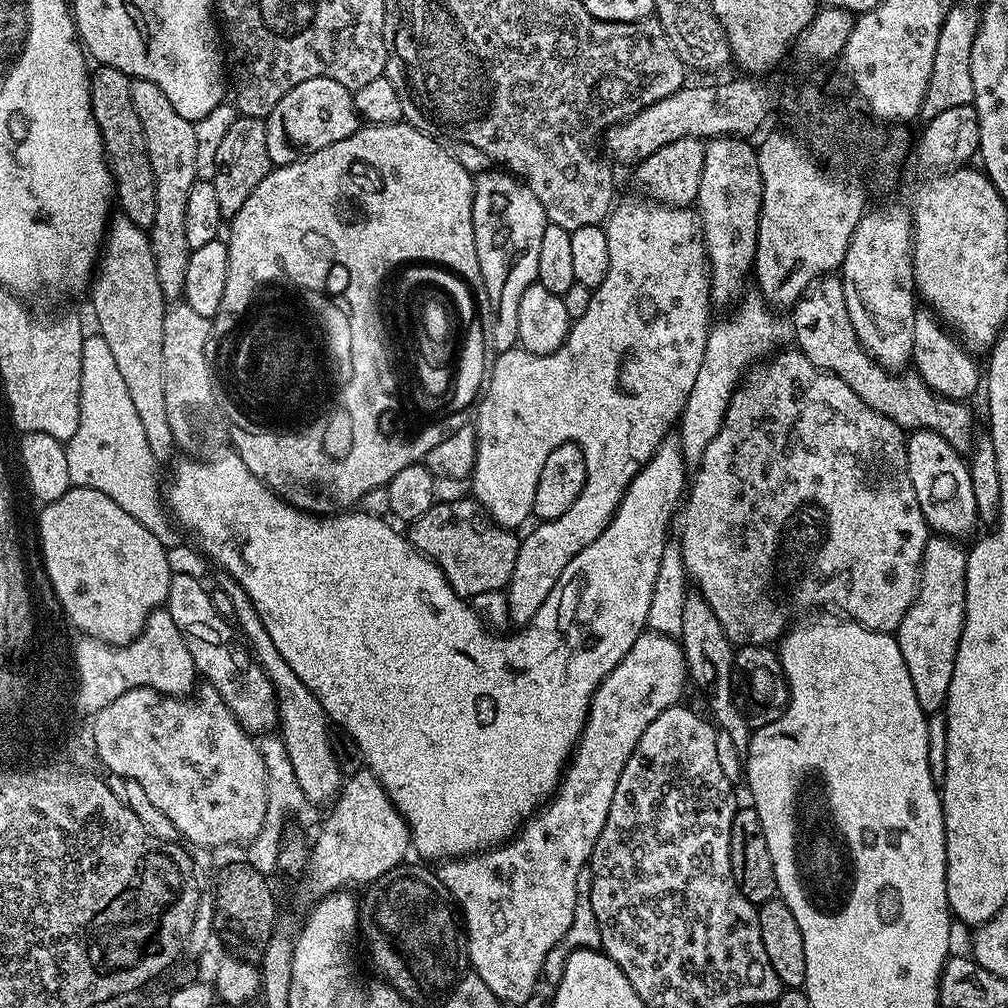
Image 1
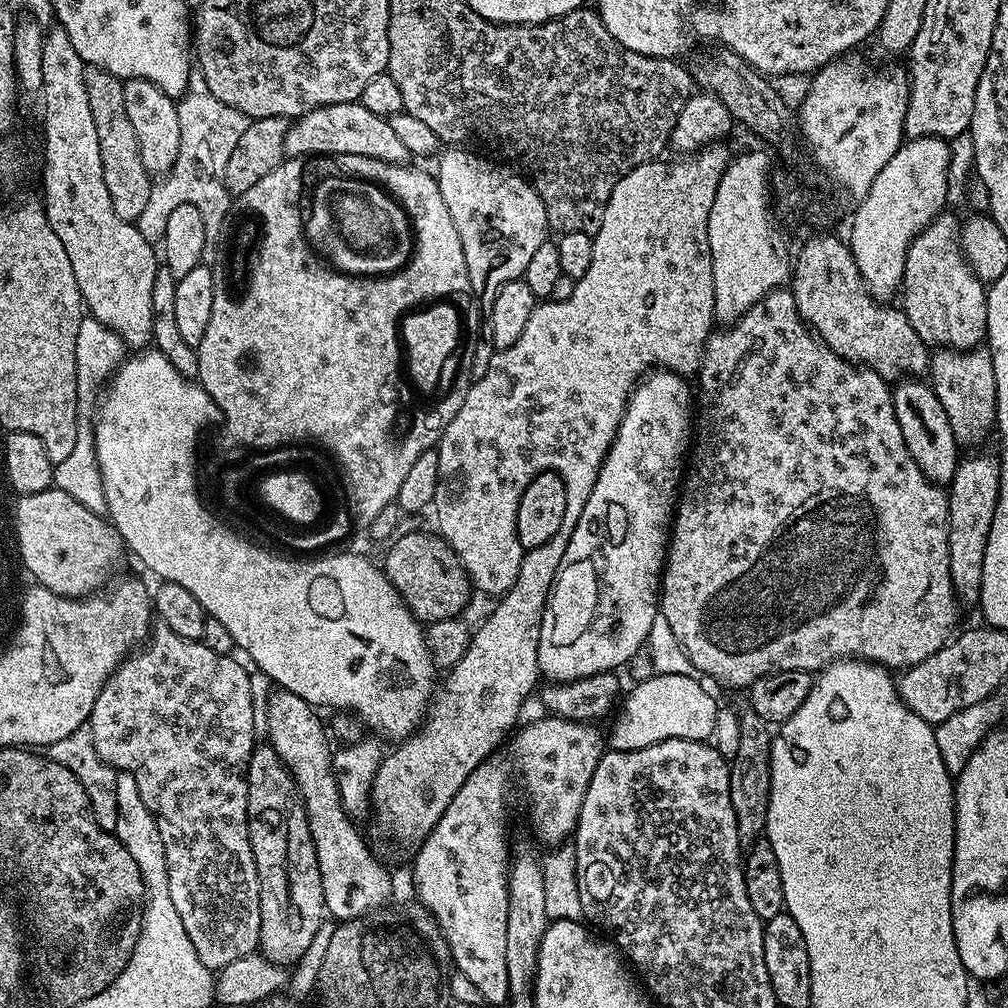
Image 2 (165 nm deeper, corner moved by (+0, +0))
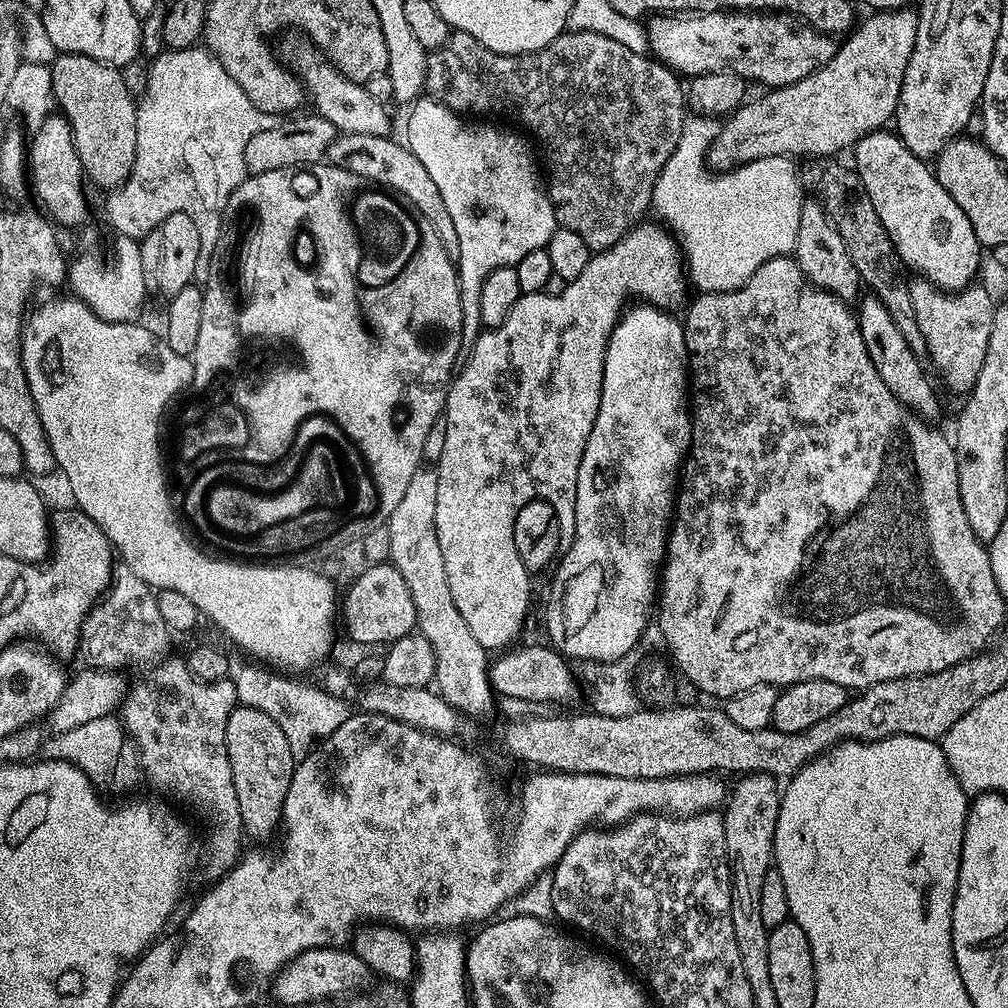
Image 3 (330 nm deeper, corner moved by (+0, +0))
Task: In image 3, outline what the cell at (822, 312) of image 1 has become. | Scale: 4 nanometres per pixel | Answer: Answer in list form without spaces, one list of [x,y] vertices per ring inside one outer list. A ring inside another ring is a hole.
[[[815,198],[805,199],[802,206],[794,259],[805,280],[823,292],[845,302],[855,301],[861,295],[862,281],[854,262],[850,262],[850,254],[846,254],[846,242],[842,242],[838,230],[828,221],[826,210]]]

